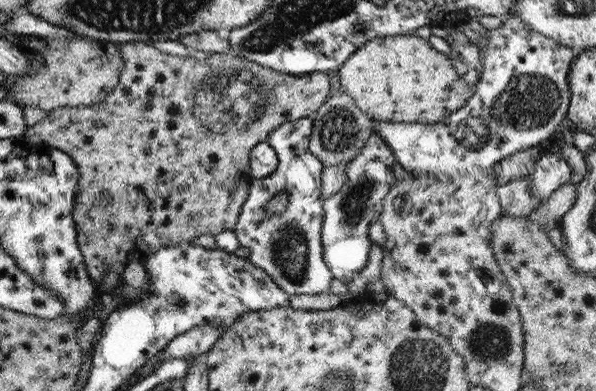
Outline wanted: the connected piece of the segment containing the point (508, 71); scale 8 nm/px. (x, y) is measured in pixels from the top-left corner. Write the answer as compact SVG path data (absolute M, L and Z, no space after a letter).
M506 16L503 19L503 23L496 28L496 30L485 30L484 36L486 36L486 43L484 43L484 51L480 51L479 62L482 64L482 71L477 75L477 81L474 85L474 93L472 97L468 98L466 103L462 103L462 107L458 107L458 110L454 113L444 117L444 120L439 123L397 123L397 122L382 122L374 121L372 123L372 133L378 134L386 146L390 148L393 158L402 167L404 171L414 171L416 173L428 174L428 176L452 176L454 173L473 172L474 169L491 169L500 160L507 158L510 154L516 154L523 149L530 147L536 147L536 144L544 142L546 139L551 139L552 132L558 128L562 118L567 114L568 102L570 98L570 91L568 91L568 72L570 72L570 64L572 64L572 58L575 56L575 51L566 46L560 46L558 42L552 40L552 38L546 38L538 32L532 32L526 29L526 26L517 18Z

